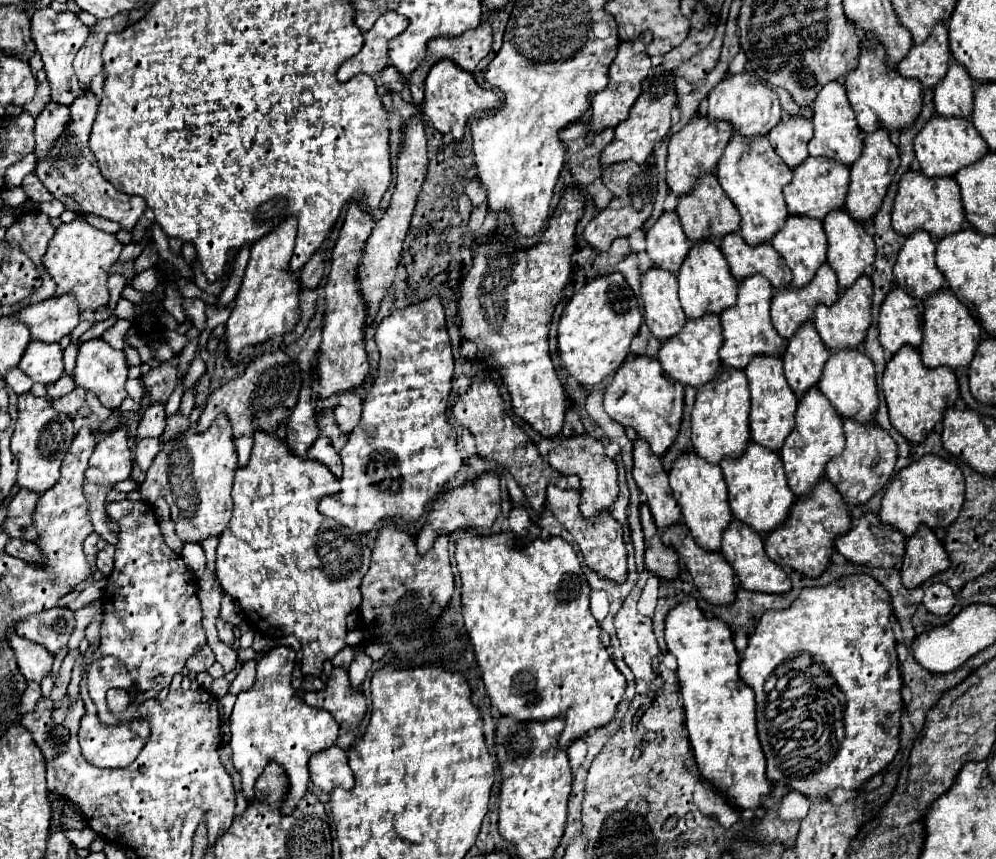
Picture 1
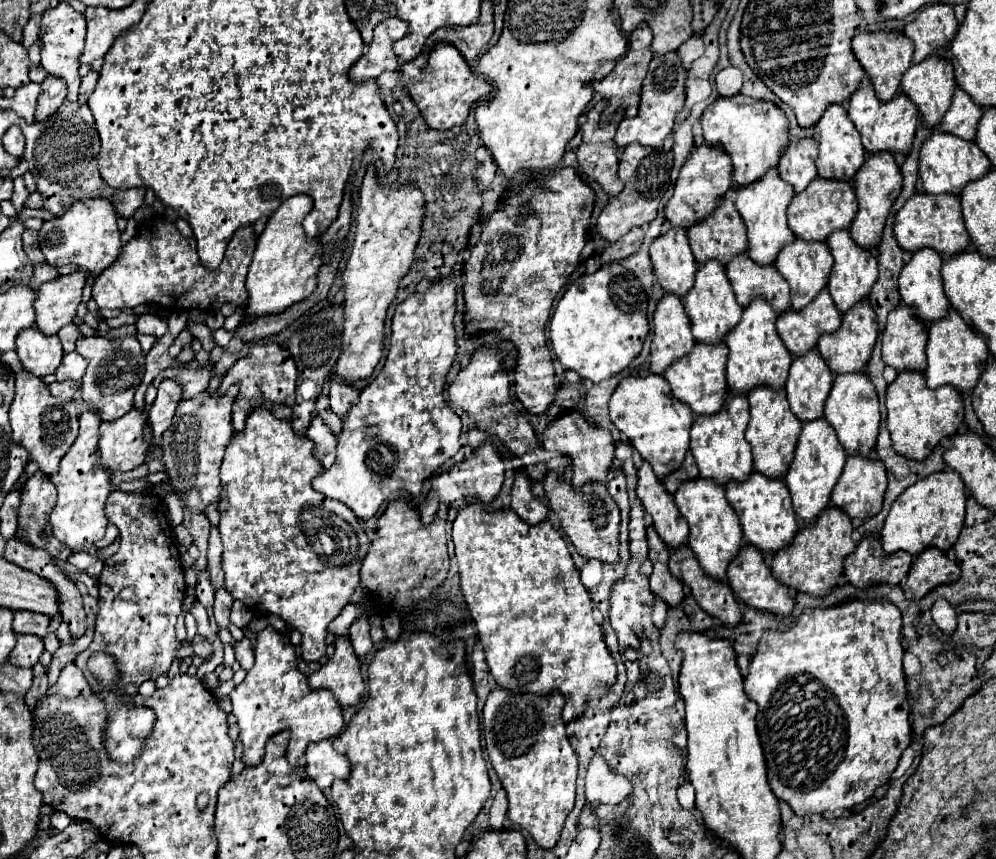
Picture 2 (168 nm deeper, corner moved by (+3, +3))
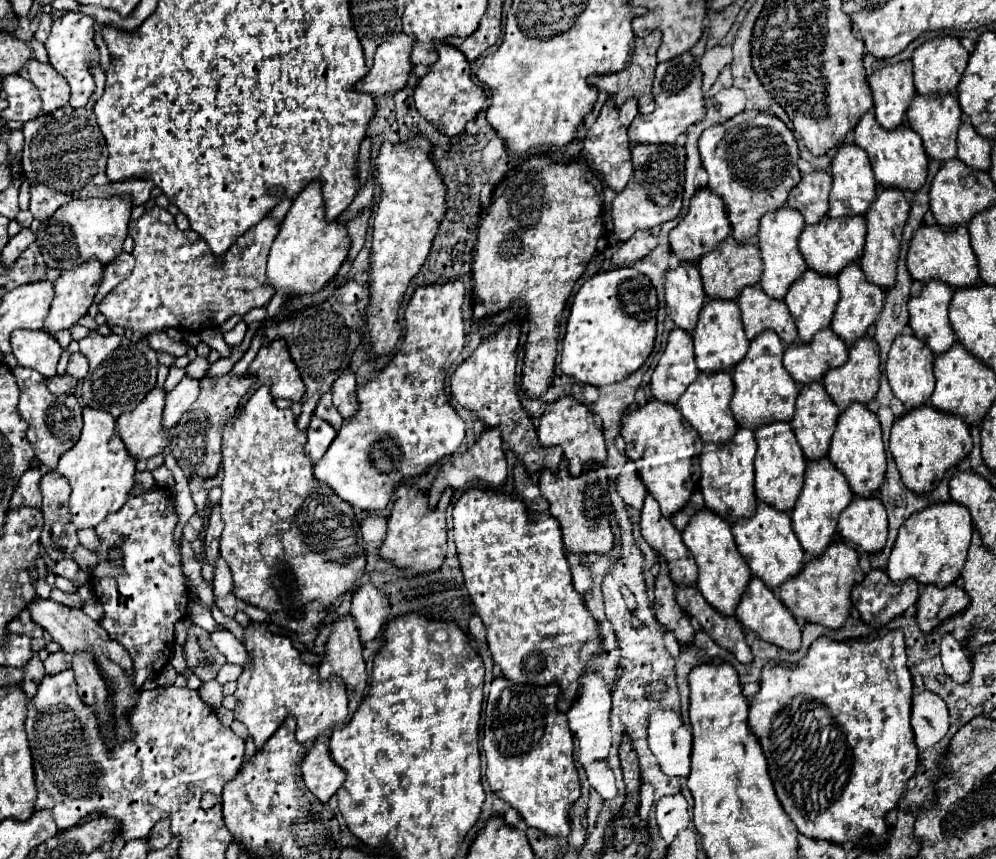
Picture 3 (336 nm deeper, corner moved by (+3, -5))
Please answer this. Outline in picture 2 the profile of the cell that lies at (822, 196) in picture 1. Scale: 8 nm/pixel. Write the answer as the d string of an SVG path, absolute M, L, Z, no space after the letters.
M816 178L802 194L796 194L796 200L792 200L788 208L788 226L800 240L826 242L834 230L848 230L856 212L858 202L850 184Z

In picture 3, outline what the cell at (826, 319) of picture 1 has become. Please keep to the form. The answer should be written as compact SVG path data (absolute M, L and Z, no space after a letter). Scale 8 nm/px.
M862 336L856 344L852 344L848 350L848 360L838 368L830 368L822 378L824 388L828 390L830 398L838 404L840 410L844 410L844 406L850 406L852 402L866 404L868 400L872 400L878 392L878 382L880 382L880 356L876 340L870 336Z

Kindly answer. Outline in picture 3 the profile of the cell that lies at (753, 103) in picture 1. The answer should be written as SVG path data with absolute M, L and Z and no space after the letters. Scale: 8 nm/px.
M750 110L706 128L698 140L698 148L710 176L708 188L722 196L726 204L732 236L738 242L756 242L760 218L784 206L788 192L800 182L800 170L796 166L798 144L792 130L778 116Z

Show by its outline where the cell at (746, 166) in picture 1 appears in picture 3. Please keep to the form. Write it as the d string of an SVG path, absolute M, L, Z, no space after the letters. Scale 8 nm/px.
M786 204L776 212L768 212L762 216L760 228L758 228L758 246L762 254L760 286L768 296L784 298L784 294L790 288L788 284L792 284L806 270L806 262L798 250L798 236L804 224L806 224L804 216L800 216L800 212L796 212L794 208L788 208Z

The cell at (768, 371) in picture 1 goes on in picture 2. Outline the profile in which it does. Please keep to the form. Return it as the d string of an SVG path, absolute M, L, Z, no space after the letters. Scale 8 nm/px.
M762 386L748 396L748 402L750 402L750 424L746 430L746 440L752 446L754 470L762 472L768 478L782 478L784 472L788 472L790 462L794 460L796 440L800 436L802 424L800 420L796 420L796 416L792 416L784 390L776 392L772 388Z

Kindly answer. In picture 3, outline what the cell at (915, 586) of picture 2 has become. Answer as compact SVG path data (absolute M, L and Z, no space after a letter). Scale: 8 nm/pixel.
M936 584L922 586L918 604L916 604L916 620L922 632L928 634L942 620L964 610L968 602L970 602L968 594L956 584L950 584L946 588L940 588Z

